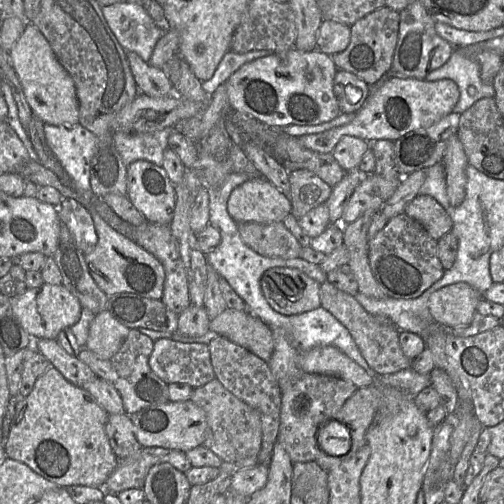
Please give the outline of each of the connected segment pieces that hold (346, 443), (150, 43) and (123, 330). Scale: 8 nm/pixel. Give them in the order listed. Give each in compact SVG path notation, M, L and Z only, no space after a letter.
M329 419L319 428L317 443L319 449L330 456L344 456L352 447L350 429L335 419Z
M117 3L101 8L119 44L148 63L163 32L145 9L135 3Z
M106 309L96 314L91 322L85 347L103 359L111 358L118 351L129 331L130 328L120 323Z

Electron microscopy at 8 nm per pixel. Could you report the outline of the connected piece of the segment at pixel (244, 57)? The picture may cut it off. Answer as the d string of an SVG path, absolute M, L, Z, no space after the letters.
M256 50L242 54L231 51L227 52L219 63L212 78L202 83L203 90L211 96L219 85L225 83L243 65L269 56L270 54L273 53L266 50Z

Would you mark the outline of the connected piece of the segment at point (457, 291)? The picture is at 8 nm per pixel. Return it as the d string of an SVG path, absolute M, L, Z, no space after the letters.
M465 282L444 286L431 294L429 310L435 322L453 329L468 324L483 295Z

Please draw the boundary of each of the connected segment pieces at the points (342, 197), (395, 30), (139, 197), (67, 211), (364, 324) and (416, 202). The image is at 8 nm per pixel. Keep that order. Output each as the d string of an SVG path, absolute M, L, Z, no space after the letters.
M358 169L351 170L333 187L332 193L325 202L329 209L330 224L340 223L353 192L367 175Z
M386 6L359 19L351 26L351 39L348 47L340 53L330 55L337 69L356 75L370 86L386 77L392 67L399 37L399 23L400 12Z
M146 160L129 164L126 195L147 222L171 223L176 205L175 185L162 166Z
M62 198L57 207L60 222L68 227L76 244L89 253L97 242L97 233L89 211L73 198Z
M327 280L320 285L319 295L320 306L347 328L374 375L393 374L411 367L413 359L407 357L400 346L400 331L386 317L369 314L354 296L339 290Z
M417 195L406 205L404 213L420 223L435 240L451 231L453 226L444 207L429 195Z

